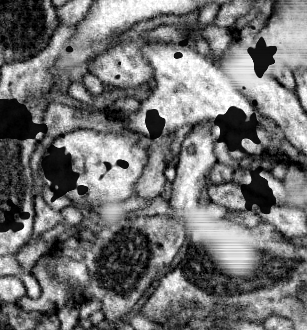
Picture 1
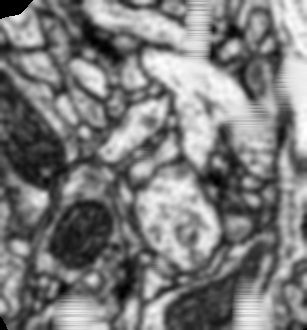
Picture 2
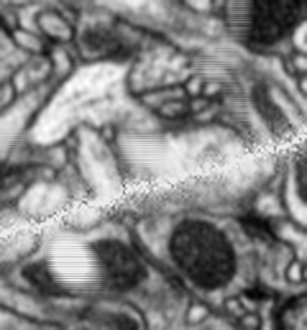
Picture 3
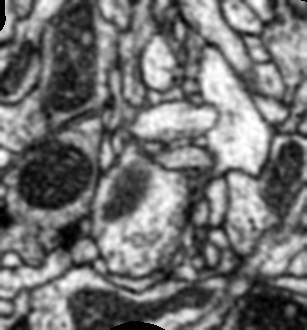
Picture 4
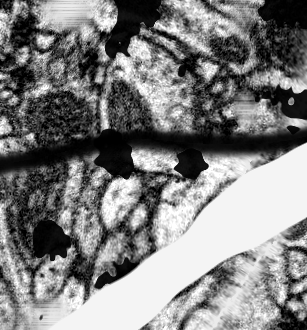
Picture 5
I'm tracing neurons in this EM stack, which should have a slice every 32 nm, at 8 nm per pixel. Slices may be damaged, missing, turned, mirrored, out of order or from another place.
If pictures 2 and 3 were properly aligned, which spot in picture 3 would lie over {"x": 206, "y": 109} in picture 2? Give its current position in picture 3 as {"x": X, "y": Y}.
{"x": 110, "y": 99}

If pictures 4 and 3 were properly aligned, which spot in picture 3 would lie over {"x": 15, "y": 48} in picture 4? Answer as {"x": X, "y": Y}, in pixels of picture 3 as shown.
{"x": 90, "y": 328}

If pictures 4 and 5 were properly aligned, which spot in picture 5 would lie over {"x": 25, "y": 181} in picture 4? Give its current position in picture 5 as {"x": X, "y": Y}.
{"x": 31, "y": 113}

